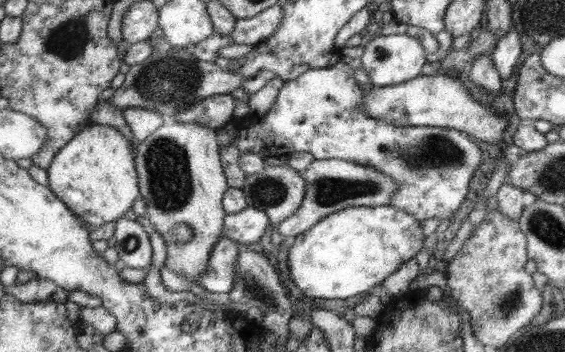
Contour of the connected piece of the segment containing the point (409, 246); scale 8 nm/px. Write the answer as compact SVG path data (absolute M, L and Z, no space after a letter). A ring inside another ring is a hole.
M391 205L353 206L333 212L315 224L315 227L290 240L287 263L291 279L307 298L347 299L359 293L367 293L393 271L397 271L401 263L418 255L423 245L423 233L417 220L413 214Z

